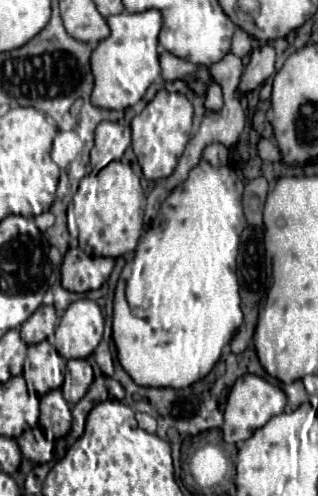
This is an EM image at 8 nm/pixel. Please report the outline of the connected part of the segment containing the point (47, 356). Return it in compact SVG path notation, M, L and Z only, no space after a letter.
M39 342L28 347L23 377L31 376L35 390L43 396L62 386L65 364L67 360L63 360L49 342Z

